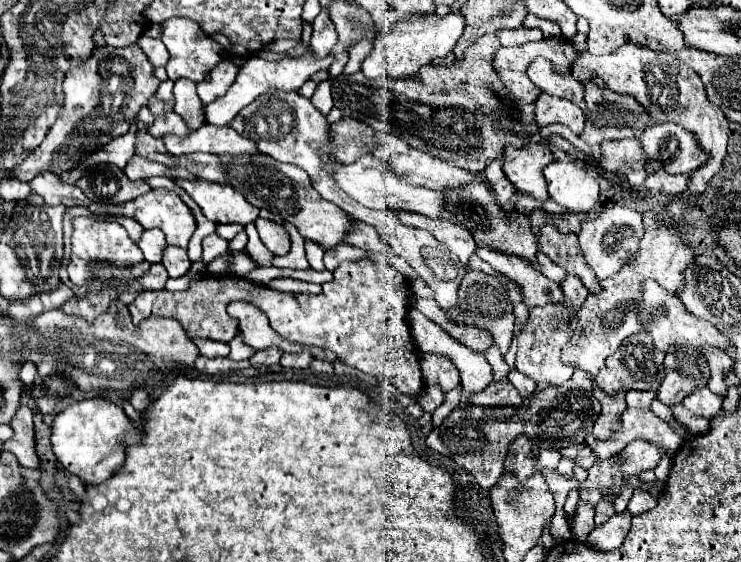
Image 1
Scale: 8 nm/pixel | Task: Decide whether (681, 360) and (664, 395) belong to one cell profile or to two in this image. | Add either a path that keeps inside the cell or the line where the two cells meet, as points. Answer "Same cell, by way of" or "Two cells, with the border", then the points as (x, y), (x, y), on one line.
Two cells, with the border (666, 370), (677, 370), (678, 372), (684, 374), (684, 376), (699, 377), (700, 372), (698, 372), (697, 361), (698, 358), (703, 355)

